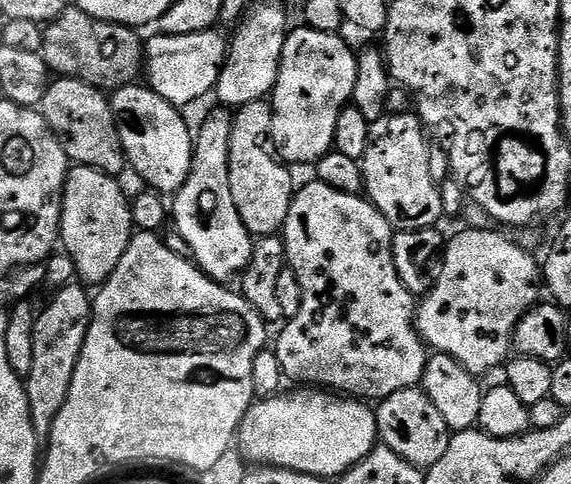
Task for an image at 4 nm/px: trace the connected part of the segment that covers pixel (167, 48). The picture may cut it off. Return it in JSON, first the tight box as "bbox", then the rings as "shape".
{"bbox":[143,28,229,107],"shape":[[[218,28],[197,31],[193,35],[169,35],[168,33],[156,32],[155,37],[146,38],[143,47],[143,72],[145,84],[152,89],[161,99],[165,99],[170,105],[184,107],[191,105],[194,101],[202,99],[206,93],[210,94],[223,70],[223,64],[227,61],[227,50],[229,48],[228,38],[219,34]]]}

